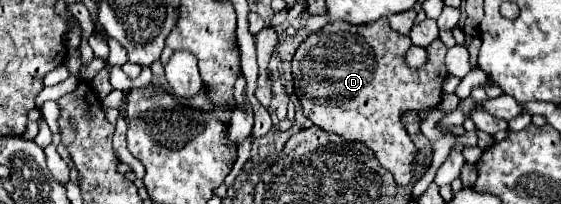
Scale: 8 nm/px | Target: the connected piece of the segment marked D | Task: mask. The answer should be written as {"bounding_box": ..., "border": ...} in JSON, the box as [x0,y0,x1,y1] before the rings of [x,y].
{"bounding_box":[292,17,448,187],"border":[[[386,17],[366,25],[332,21],[324,25],[320,31],[308,35],[300,43],[292,61],[296,95],[300,97],[304,111],[314,121],[314,125],[322,127],[328,133],[338,133],[350,141],[364,141],[376,153],[380,165],[386,167],[394,175],[396,183],[402,187],[406,187],[412,181],[418,157],[418,149],[410,139],[406,125],[402,123],[402,113],[408,109],[422,111],[426,107],[436,107],[442,99],[442,85],[448,75],[444,65],[447,47],[440,39],[436,39],[428,47],[428,61],[420,68],[406,67],[404,63],[404,53],[410,45],[410,37],[392,31]]]}

